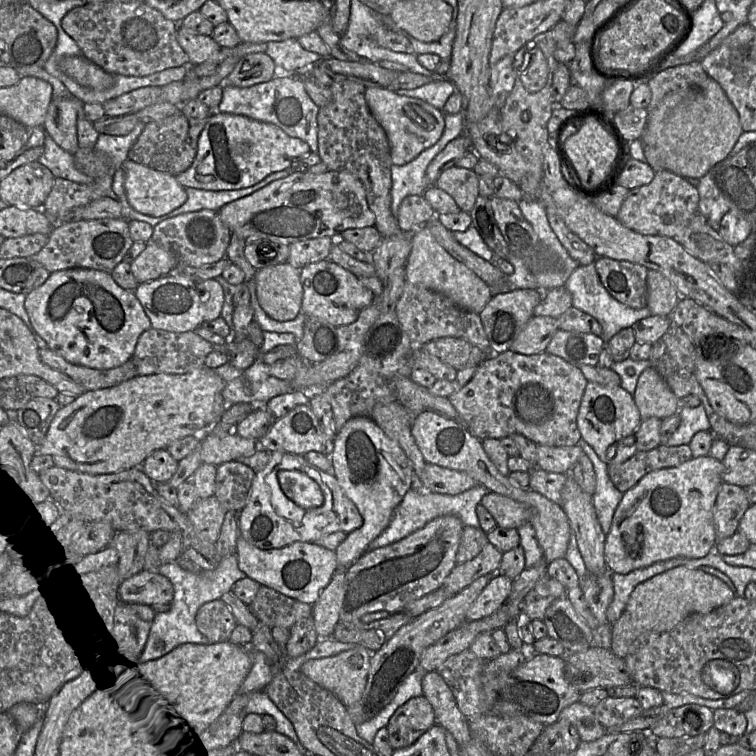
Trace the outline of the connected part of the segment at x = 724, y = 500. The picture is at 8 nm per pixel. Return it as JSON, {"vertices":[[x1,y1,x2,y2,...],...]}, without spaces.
{"vertices":[[721,484,713,516,717,540,738,532,740,520,750,505,744,488,733,484]]}

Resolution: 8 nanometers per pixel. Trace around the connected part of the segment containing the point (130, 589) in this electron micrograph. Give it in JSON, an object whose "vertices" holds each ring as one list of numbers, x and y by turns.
{"vertices":[[142,570,122,580,117,594,119,601,123,603,170,605,173,600,173,586,161,574]]}

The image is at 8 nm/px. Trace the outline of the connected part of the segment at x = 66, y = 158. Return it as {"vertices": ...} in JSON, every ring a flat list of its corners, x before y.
{"vertices":[[47,133,43,150,38,162,47,167,56,178,67,179,80,184,92,184,94,182,92,177,77,169,74,156,63,150]]}

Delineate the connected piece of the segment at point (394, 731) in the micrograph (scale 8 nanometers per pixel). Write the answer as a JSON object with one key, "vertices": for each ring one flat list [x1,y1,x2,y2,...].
{"vertices":[[424,695,411,698,389,719,386,726,389,744,393,750,408,747,435,724,433,707]]}

